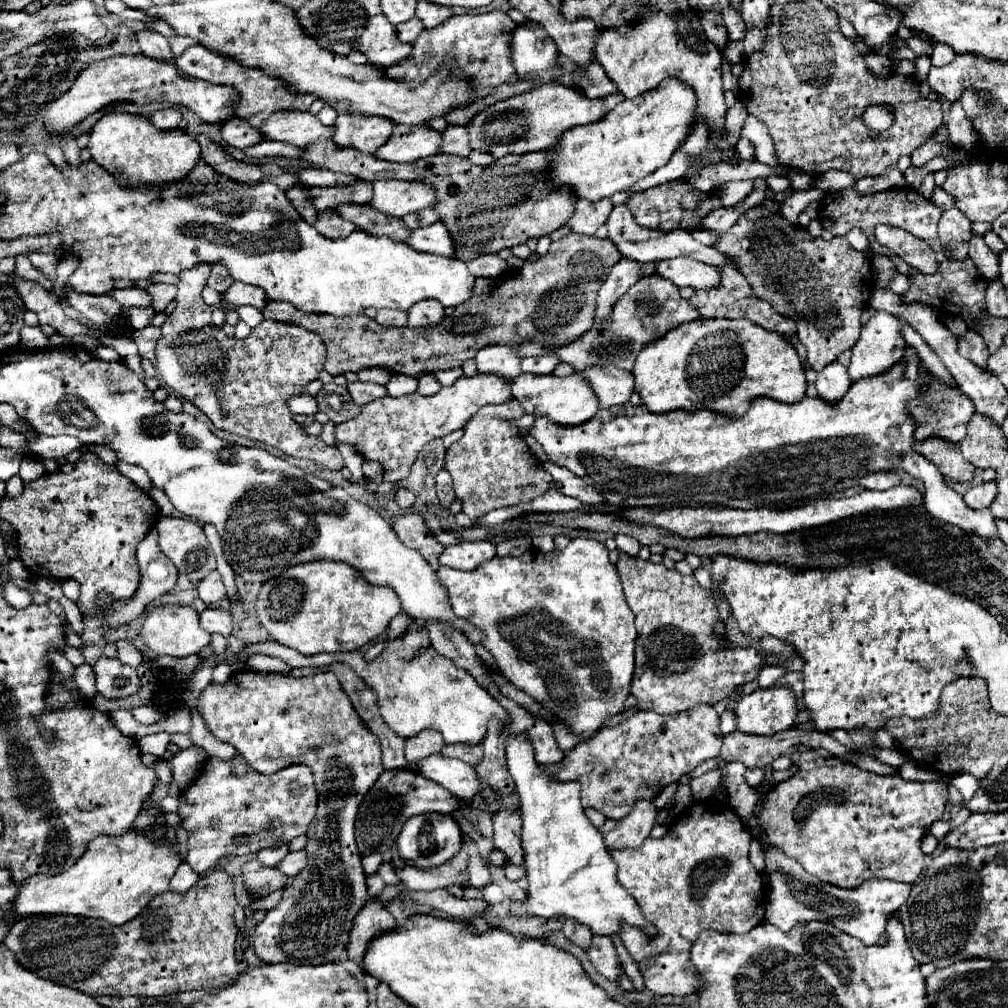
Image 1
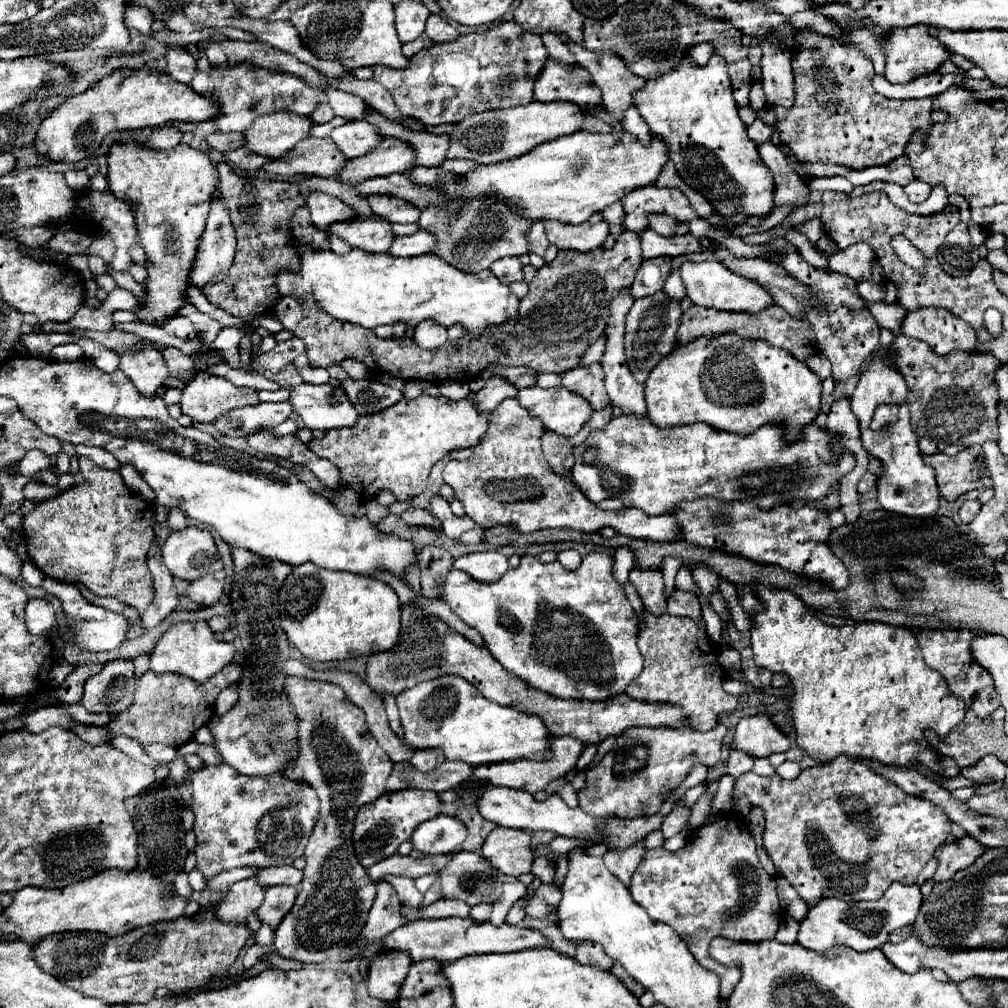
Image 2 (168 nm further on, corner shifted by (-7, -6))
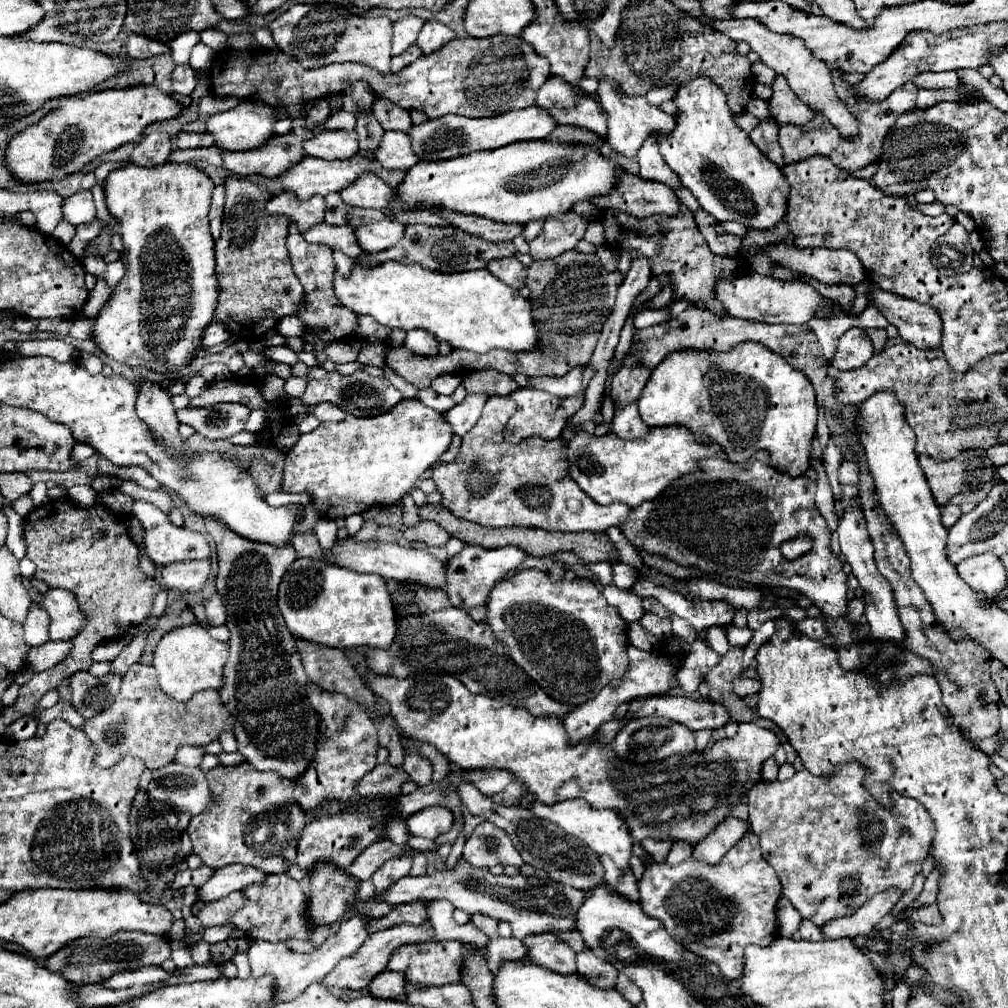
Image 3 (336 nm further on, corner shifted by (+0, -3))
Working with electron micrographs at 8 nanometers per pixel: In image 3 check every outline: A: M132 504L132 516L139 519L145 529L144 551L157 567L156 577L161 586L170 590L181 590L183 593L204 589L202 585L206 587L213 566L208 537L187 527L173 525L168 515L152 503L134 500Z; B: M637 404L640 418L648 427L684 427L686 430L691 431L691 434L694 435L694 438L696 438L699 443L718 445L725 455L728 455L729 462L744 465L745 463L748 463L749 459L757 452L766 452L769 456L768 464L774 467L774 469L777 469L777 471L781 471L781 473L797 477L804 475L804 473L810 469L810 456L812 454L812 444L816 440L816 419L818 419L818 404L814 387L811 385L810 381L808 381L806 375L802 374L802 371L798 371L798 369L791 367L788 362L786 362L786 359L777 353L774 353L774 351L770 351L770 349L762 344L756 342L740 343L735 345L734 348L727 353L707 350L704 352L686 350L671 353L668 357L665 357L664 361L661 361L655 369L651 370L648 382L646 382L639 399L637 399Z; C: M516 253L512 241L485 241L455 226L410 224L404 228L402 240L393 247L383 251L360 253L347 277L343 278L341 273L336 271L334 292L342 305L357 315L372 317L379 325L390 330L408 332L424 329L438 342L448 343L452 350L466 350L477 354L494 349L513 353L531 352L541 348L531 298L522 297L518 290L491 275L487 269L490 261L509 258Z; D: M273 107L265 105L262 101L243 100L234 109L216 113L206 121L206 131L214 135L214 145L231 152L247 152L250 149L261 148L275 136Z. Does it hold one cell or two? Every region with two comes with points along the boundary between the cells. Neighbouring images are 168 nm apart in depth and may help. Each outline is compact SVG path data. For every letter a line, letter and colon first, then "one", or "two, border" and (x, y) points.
A: two, border (210, 559), (179, 560), (157, 567)
B: one
C: two, border (355, 262), (372, 266), (382, 261), (396, 260), (449, 273), (482, 267), (486, 269)
D: one

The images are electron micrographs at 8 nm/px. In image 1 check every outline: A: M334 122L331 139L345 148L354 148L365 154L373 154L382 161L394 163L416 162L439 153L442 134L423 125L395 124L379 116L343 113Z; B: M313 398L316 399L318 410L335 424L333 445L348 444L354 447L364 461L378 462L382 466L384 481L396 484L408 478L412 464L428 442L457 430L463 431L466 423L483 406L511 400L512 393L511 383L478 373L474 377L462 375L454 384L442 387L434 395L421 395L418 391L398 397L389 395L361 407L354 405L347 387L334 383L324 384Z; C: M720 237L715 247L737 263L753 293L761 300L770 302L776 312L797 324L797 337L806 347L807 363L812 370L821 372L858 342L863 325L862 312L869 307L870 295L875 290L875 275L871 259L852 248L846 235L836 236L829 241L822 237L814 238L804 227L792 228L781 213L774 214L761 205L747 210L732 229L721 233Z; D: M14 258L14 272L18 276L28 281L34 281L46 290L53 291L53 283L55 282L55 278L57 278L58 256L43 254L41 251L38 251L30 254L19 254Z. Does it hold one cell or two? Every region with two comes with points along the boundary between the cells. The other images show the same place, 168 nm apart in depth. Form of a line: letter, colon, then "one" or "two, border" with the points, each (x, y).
A: two, border (395, 124), (390, 130), (387, 140), (375, 154)
B: two, border (361, 407), (356, 414), (335, 425)
C: one
D: two, border (28, 254), (29, 261), (52, 283)

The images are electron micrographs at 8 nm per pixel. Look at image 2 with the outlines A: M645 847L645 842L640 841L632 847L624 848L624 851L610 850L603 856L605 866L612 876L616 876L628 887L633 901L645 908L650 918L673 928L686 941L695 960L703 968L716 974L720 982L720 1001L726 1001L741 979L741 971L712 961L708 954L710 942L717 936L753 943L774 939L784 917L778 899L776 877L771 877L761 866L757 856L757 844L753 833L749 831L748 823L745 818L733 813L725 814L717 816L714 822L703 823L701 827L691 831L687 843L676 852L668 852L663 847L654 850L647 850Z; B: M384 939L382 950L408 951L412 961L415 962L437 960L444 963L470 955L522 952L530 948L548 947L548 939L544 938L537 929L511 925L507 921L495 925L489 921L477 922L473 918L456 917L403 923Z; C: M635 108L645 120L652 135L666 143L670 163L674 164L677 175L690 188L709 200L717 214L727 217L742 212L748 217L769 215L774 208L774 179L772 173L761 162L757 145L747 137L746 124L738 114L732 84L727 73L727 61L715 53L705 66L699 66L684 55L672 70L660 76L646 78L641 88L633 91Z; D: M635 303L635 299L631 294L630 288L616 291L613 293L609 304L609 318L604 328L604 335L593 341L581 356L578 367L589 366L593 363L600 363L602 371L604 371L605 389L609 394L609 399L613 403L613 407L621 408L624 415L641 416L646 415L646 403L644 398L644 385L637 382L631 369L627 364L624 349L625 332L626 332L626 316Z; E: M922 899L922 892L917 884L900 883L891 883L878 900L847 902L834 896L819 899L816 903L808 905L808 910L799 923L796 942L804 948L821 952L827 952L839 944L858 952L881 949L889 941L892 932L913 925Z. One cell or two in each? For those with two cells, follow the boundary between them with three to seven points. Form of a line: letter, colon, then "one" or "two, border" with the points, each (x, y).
A: two, border (647, 850), (631, 875), (629, 886)
B: one
C: one
D: two, border (604, 335), (604, 349), (600, 362)
E: one

